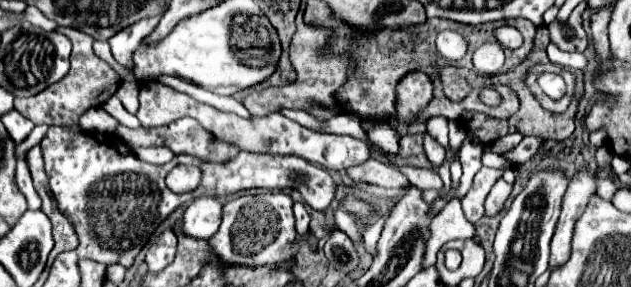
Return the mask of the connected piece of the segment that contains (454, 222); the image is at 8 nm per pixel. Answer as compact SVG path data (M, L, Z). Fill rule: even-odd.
M456 197L434 217L430 229L432 229L432 235L426 243L424 267L436 263L436 255L444 243L448 243L452 239L474 237L474 225L464 217L464 211L460 207L460 199L456 199Z

